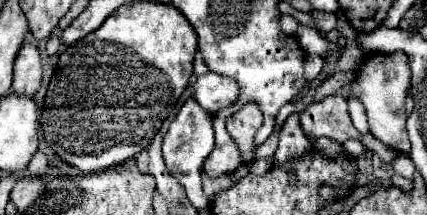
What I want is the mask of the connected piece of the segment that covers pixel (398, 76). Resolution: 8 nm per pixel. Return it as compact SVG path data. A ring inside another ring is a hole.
M394 51L394 53L370 55L362 63L358 81L354 81L352 89L350 89L350 95L360 99L366 107L370 133L378 141L386 143L388 147L392 147L400 153L410 153L410 141L408 141L408 133L406 133L406 111L404 111L408 87L410 87L408 57L402 51Z

